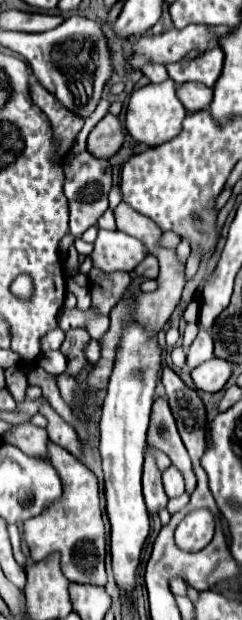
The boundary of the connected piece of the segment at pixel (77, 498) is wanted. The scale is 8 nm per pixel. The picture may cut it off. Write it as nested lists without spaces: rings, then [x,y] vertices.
[[[50,443],[50,463],[58,471],[64,493],[58,505],[46,509],[40,519],[30,519],[24,525],[24,541],[30,547],[30,559],[42,561],[52,551],[62,553],[62,571],[74,583],[106,585],[106,527],[100,509],[100,489],[96,475],[66,449]]]

